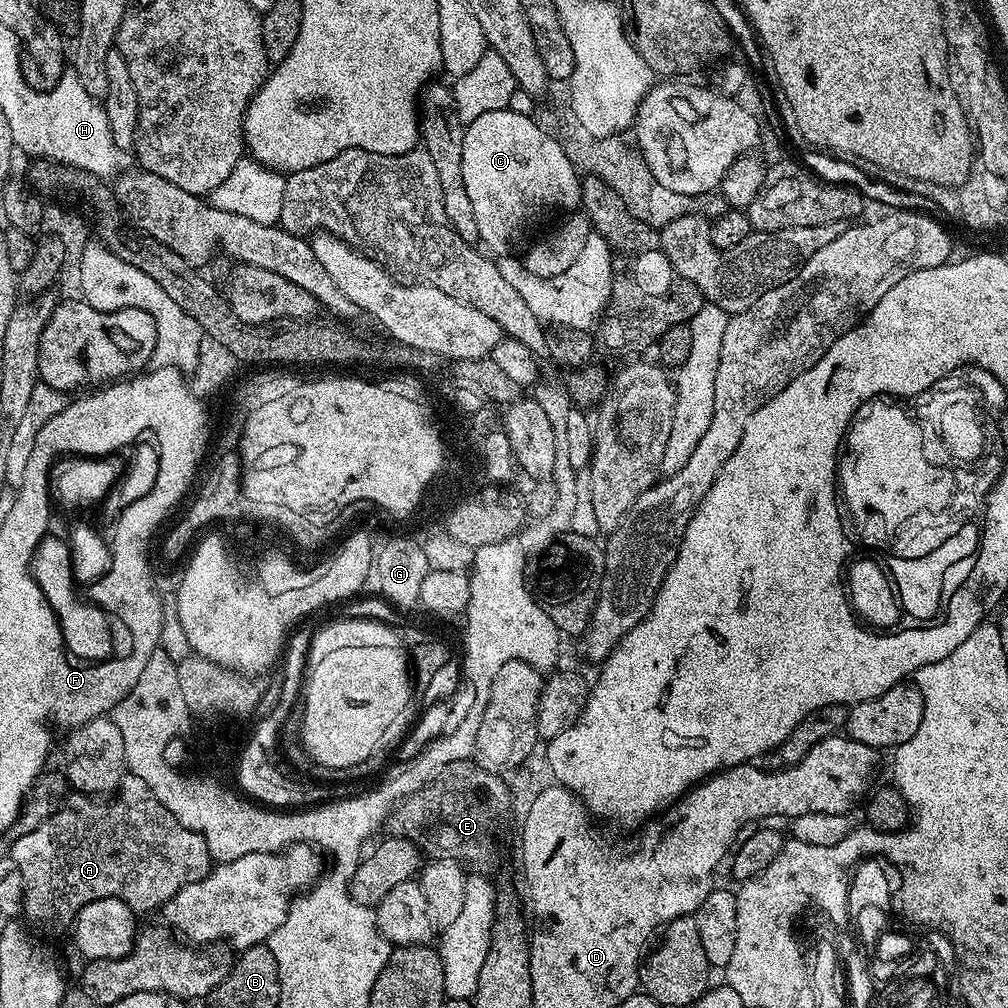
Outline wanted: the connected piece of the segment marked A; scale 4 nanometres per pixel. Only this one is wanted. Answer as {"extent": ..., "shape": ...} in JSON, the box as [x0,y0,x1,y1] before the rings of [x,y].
{"extent":[10,774,214,933],"shape":[[[131,774],[125,775],[120,782],[118,791],[111,798],[93,798],[88,794],[69,795],[64,803],[61,804],[60,809],[52,817],[48,818],[46,822],[42,822],[30,834],[22,834],[20,838],[10,844],[10,855],[14,862],[18,862],[18,866],[22,870],[22,886],[24,887],[23,915],[25,917],[29,916],[37,924],[37,926],[35,925],[37,929],[45,928],[48,932],[64,933],[71,929],[76,916],[82,910],[82,906],[86,906],[90,902],[101,900],[107,896],[116,896],[119,900],[125,900],[132,907],[133,912],[143,914],[143,912],[150,911],[151,908],[159,909],[178,890],[182,890],[182,886],[206,878],[206,874],[211,872],[214,867],[214,861],[204,837],[199,832],[179,824],[170,814],[170,810],[154,796],[150,786],[146,786],[146,782],[142,778]]]}

